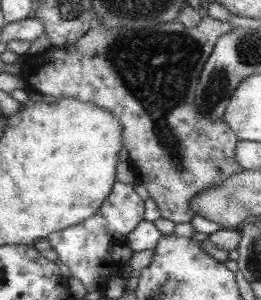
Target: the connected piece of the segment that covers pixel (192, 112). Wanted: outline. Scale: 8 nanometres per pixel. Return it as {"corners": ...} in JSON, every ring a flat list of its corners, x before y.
{"corners":[[209,16,203,17,195,26,187,28,176,20,157,24,148,30,131,31,117,27,106,28,103,24,87,31,78,41,63,46,50,47,41,54,23,56,19,76,31,90,59,99,75,99,107,110,123,128,123,148,129,154,139,183,152,198,160,218,174,224,190,223,193,212,189,200,197,192,209,186,217,186,232,174,243,171,236,160,239,140,237,134,222,119,209,121,199,117,194,98,203,65,210,58,218,38,229,32,227,21]]}

